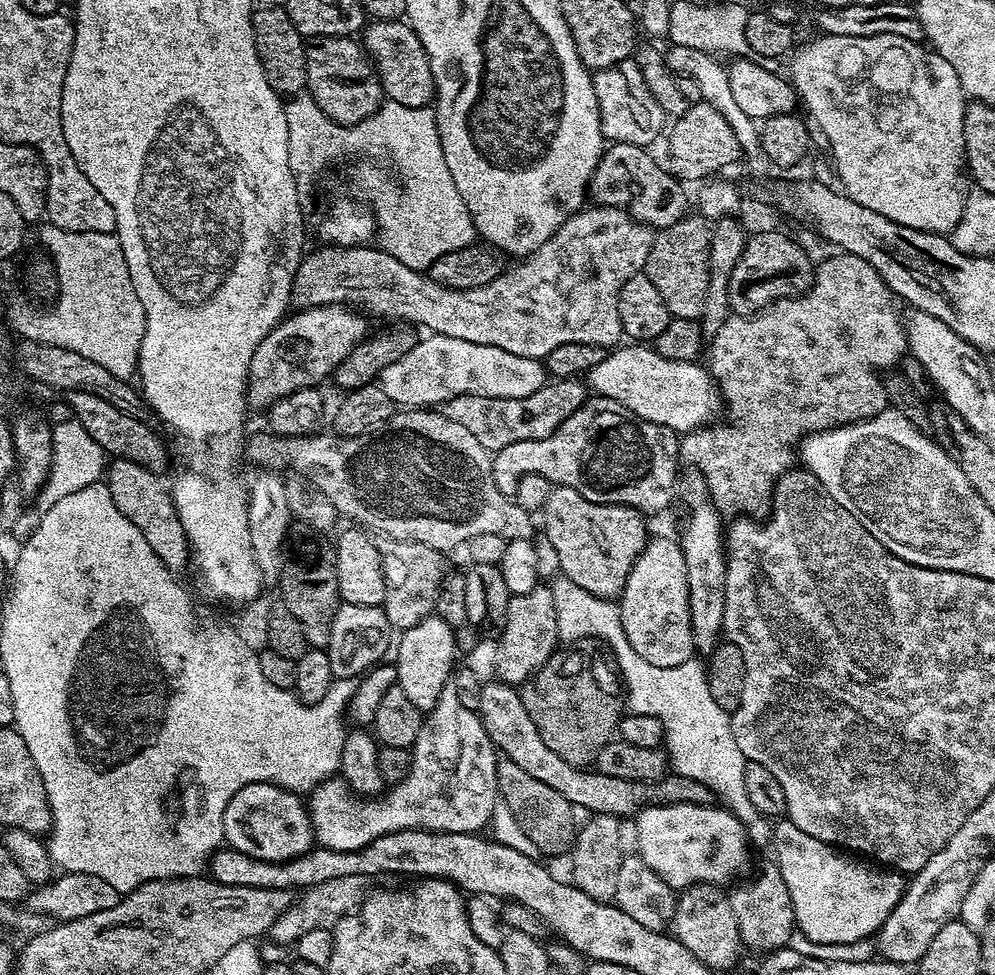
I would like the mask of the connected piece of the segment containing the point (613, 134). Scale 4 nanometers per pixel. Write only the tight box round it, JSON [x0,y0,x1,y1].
[593,59,666,146]

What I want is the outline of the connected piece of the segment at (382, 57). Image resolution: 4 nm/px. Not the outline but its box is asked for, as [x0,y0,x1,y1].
[362,19,436,108]

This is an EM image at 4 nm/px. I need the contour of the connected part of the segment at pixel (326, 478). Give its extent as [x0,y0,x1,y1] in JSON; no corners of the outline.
[242,411,538,553]

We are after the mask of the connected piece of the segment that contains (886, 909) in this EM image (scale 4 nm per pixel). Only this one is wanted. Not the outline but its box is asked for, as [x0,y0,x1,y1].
[774,818,905,944]

